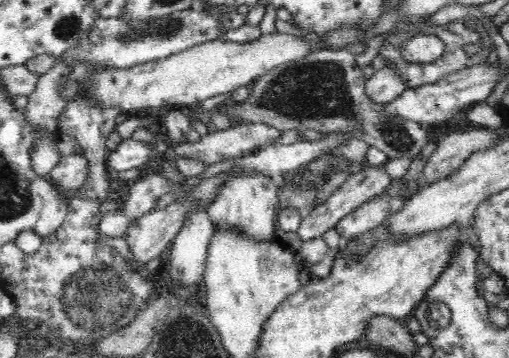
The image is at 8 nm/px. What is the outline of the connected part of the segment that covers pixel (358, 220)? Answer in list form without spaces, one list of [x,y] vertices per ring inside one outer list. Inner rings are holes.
[[[385,195],[383,198],[374,197],[342,218],[335,227],[346,239],[357,238],[358,235],[384,224],[391,215],[403,210],[407,203],[408,199],[405,197],[395,198],[391,195]]]

